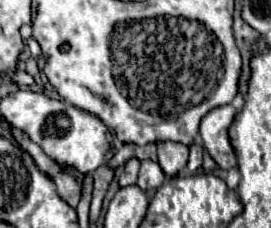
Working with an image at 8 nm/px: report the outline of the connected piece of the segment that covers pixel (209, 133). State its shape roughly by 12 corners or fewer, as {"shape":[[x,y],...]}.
{"shape":[[233,105],[217,107],[199,127],[205,149],[221,169],[237,165],[227,135]]}

